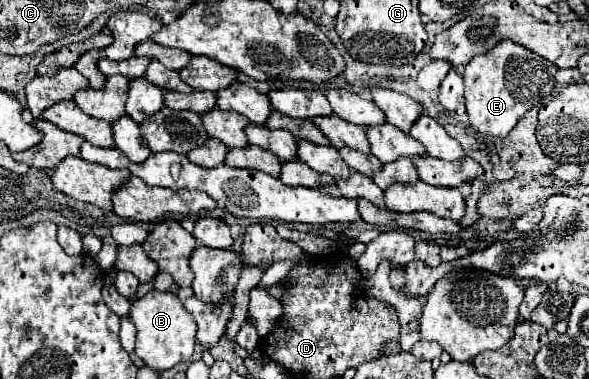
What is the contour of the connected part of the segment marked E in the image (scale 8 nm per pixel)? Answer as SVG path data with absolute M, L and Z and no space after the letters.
M502 41L494 49L472 57L464 67L464 97L470 125L478 133L506 137L528 109L552 93L556 71L550 61L514 41Z

